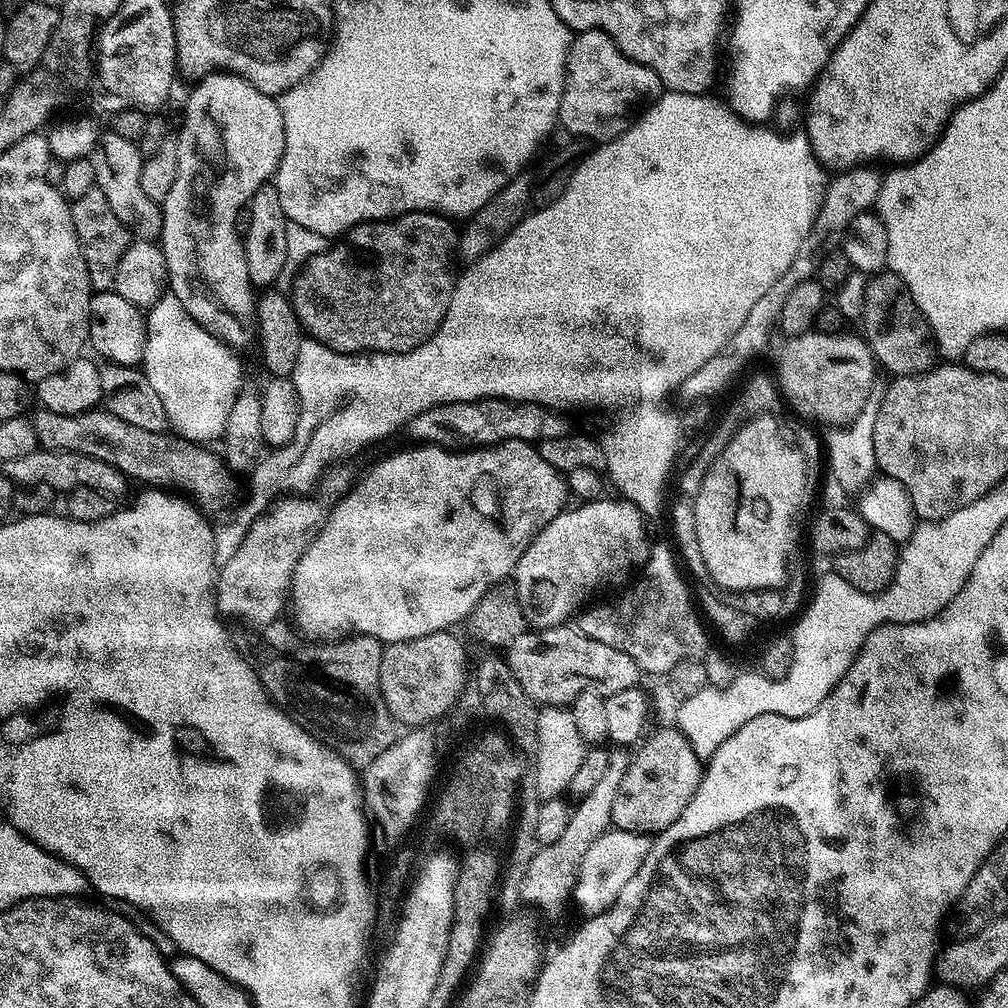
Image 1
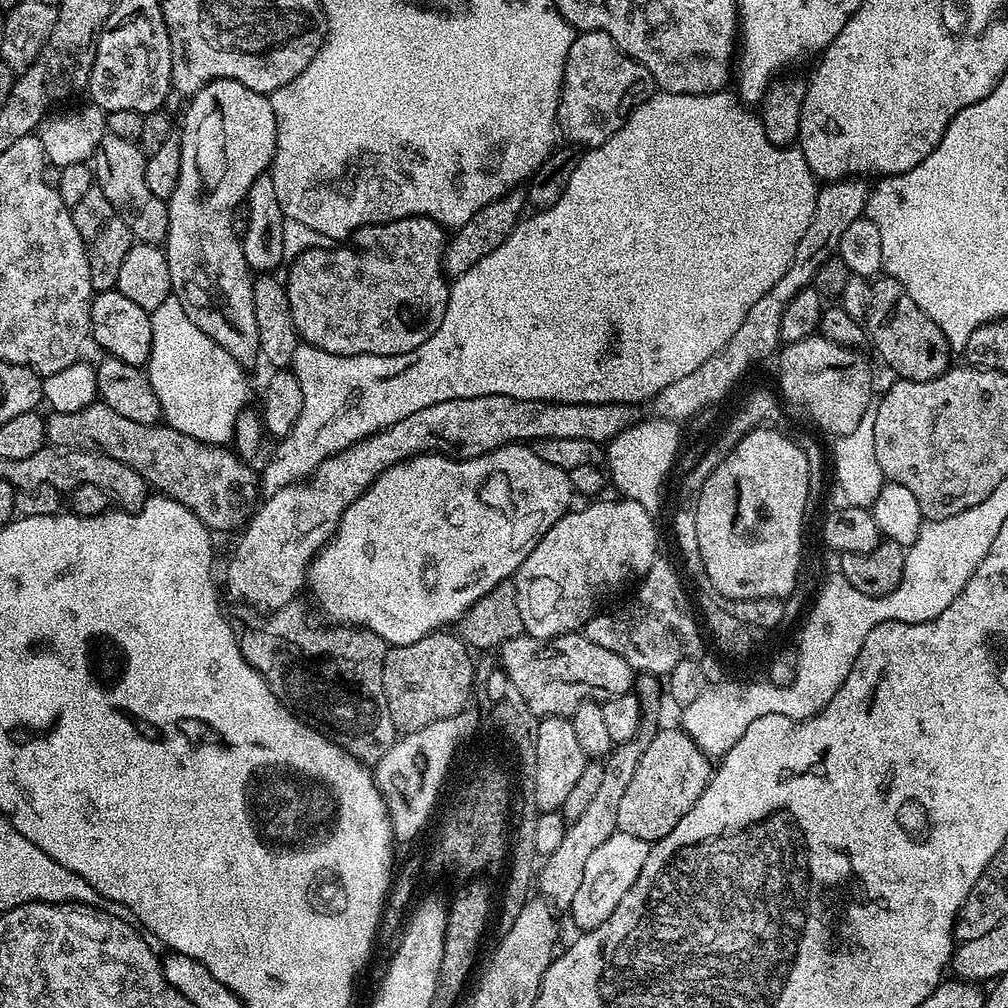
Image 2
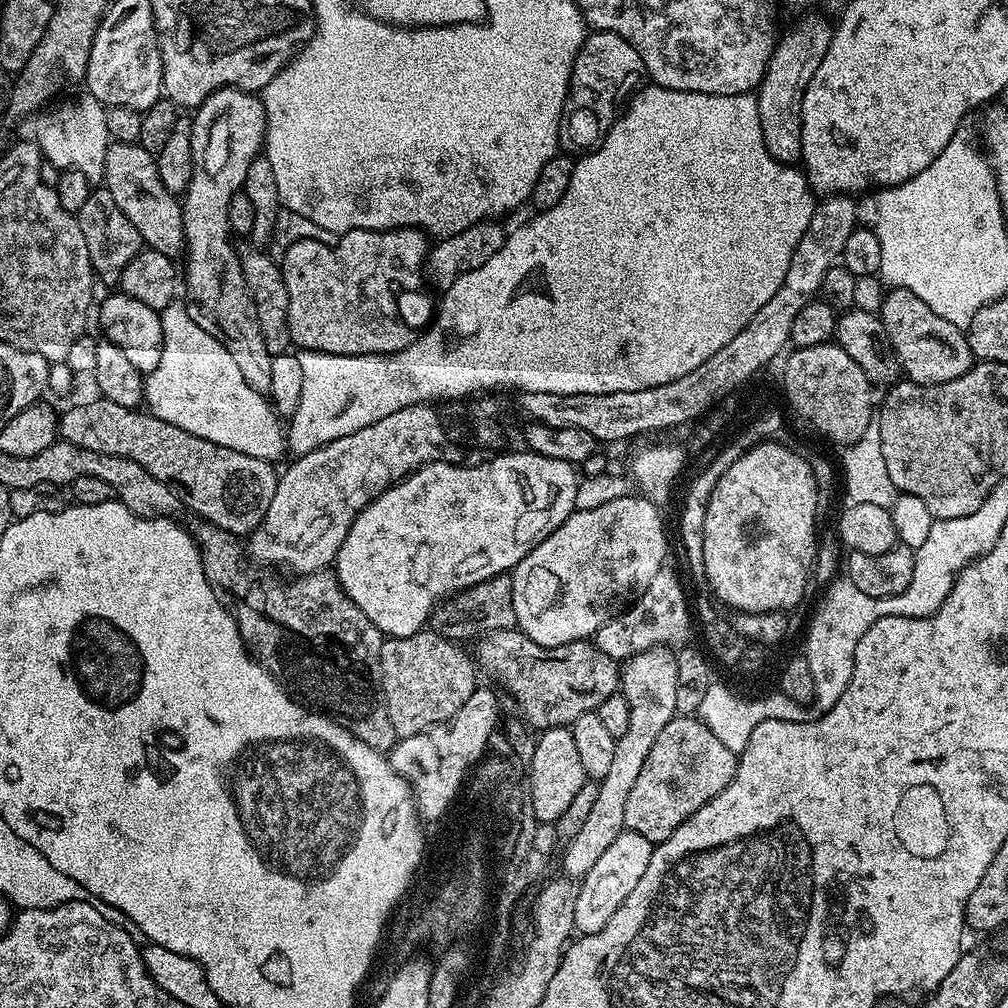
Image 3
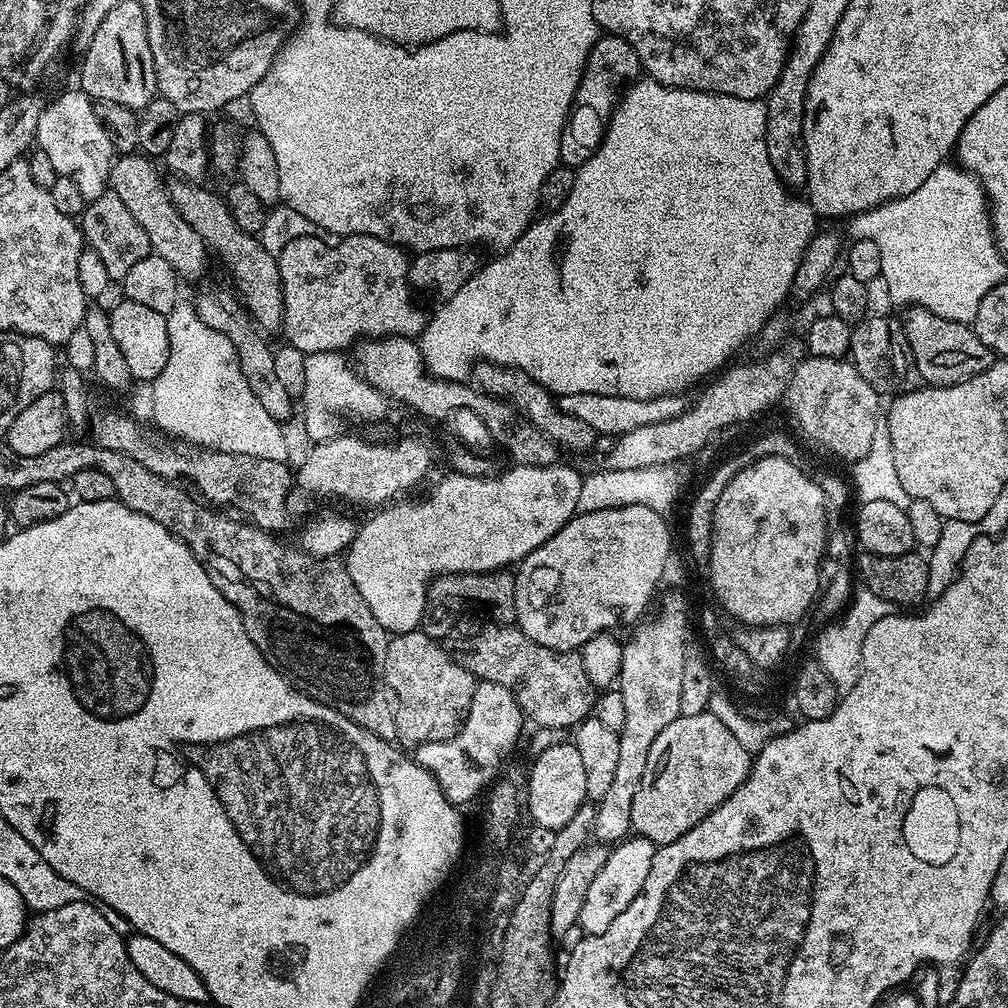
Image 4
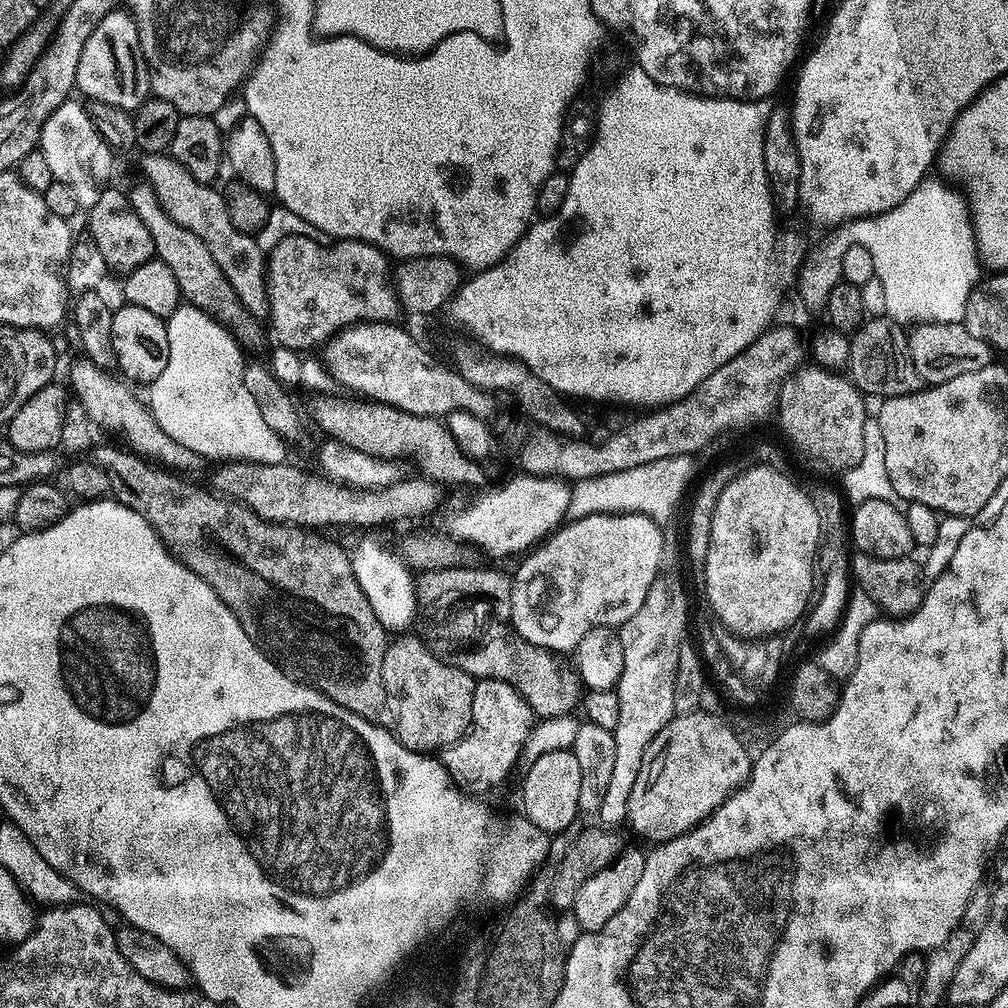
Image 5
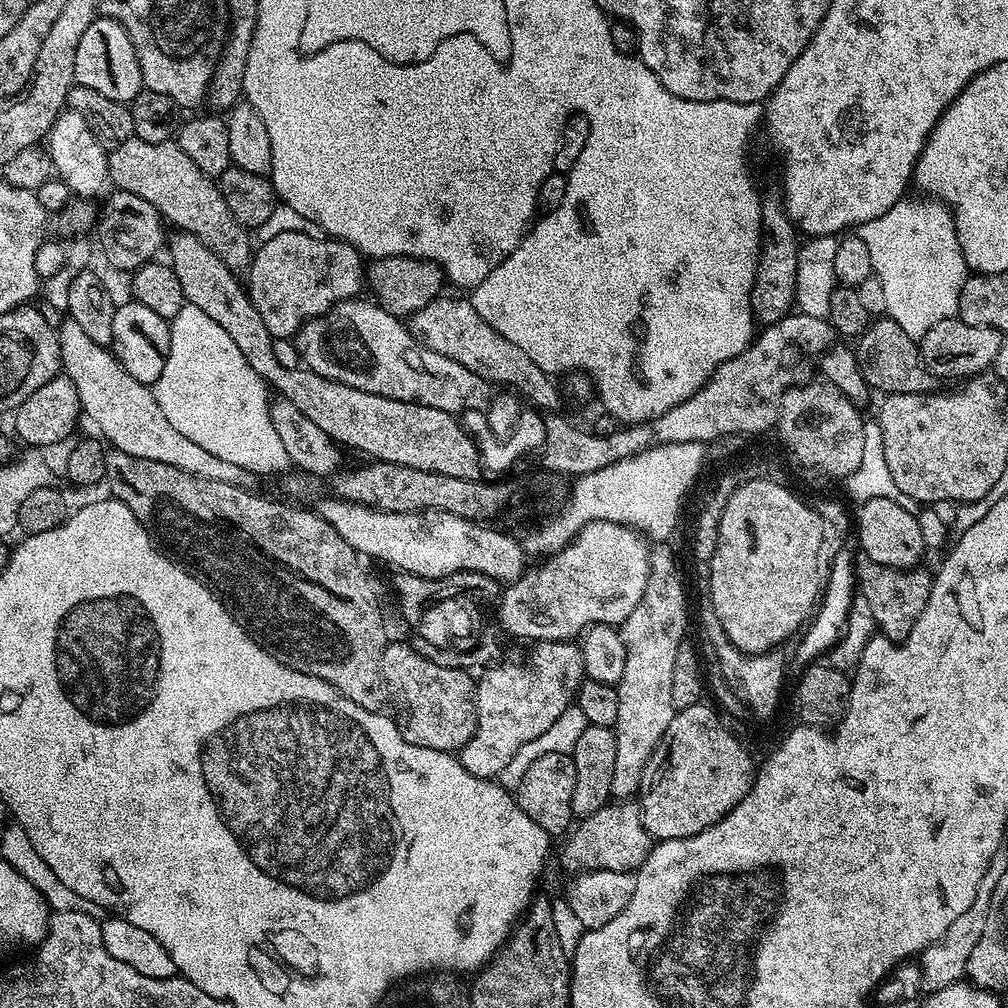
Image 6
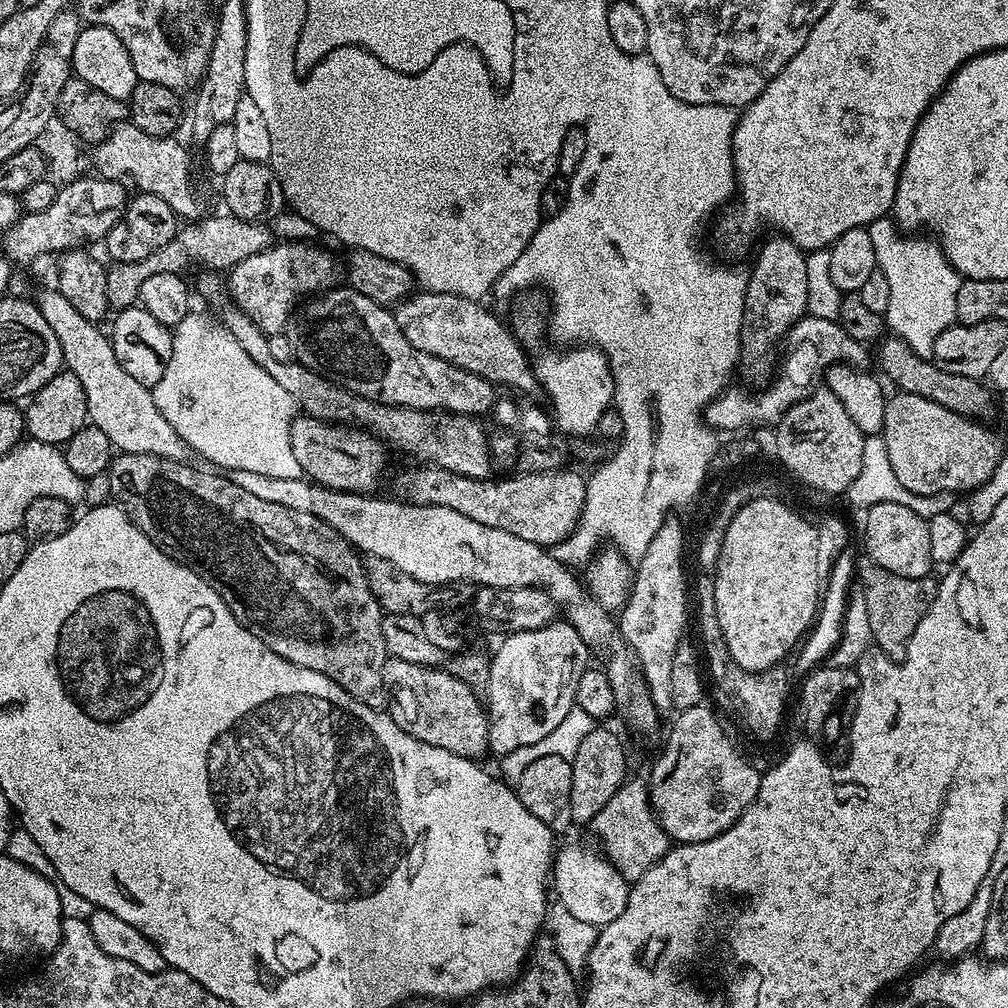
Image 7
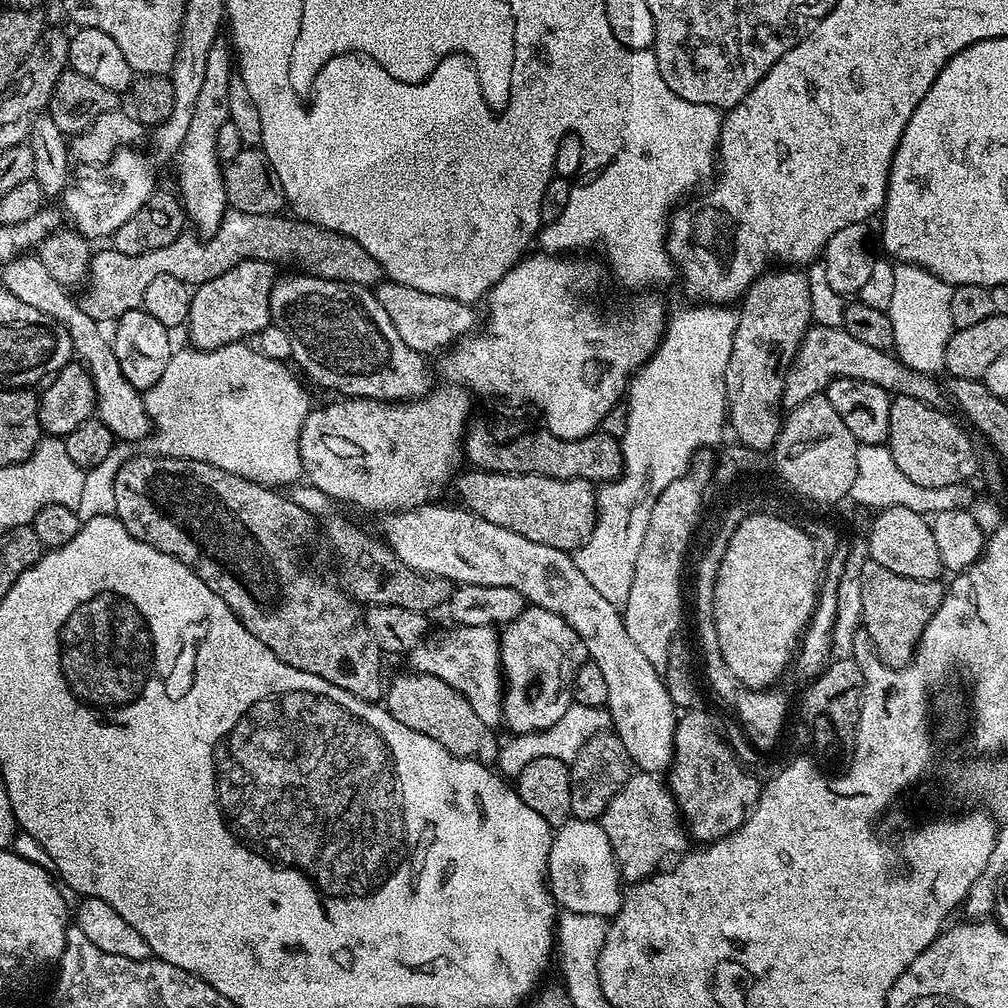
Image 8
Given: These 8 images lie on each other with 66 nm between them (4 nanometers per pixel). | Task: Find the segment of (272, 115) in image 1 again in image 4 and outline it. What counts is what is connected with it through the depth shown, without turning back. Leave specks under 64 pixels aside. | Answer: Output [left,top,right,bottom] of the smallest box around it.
[195,292,294,422]

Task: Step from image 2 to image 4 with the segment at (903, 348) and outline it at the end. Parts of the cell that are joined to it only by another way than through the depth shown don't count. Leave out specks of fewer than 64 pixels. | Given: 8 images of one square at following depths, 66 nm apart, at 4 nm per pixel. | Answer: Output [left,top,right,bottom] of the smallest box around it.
[902,306,994,385]

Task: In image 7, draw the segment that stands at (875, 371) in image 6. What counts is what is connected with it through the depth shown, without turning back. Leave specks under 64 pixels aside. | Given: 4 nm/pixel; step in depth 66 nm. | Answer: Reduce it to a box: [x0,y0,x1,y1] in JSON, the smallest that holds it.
[874,335,996,422]

